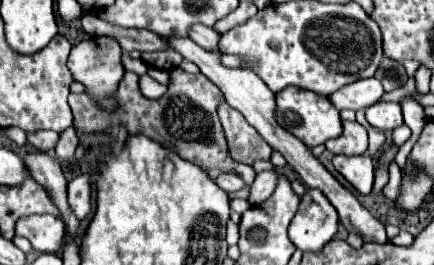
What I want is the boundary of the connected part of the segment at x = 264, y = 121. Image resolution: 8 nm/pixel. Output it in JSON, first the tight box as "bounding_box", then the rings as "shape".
{"bounding_box":[168,38,388,242],"shape":[[[168,38],[170,46],[180,52],[186,60],[194,62],[200,72],[204,76],[208,76],[208,80],[212,80],[224,94],[226,102],[236,108],[246,120],[248,124],[252,124],[260,136],[264,136],[264,140],[278,152],[282,152],[282,156],[286,158],[286,162],[302,176],[302,182],[308,186],[308,188],[318,188],[336,208],[338,216],[340,216],[340,222],[350,230],[350,232],[356,232],[362,236],[364,242],[388,242],[388,236],[386,236],[386,230],[384,230],[384,224],[380,220],[376,220],[356,198],[352,192],[348,192],[320,162],[318,158],[312,156],[310,148],[302,142],[302,140],[296,140],[296,136],[292,136],[288,130],[284,130],[278,122],[276,122],[276,102],[274,102],[274,92],[266,88],[266,84],[250,70],[244,70],[244,68],[226,68],[220,64],[220,56],[218,52],[208,52],[204,48],[200,48],[196,42],[192,42],[190,38]]]}

